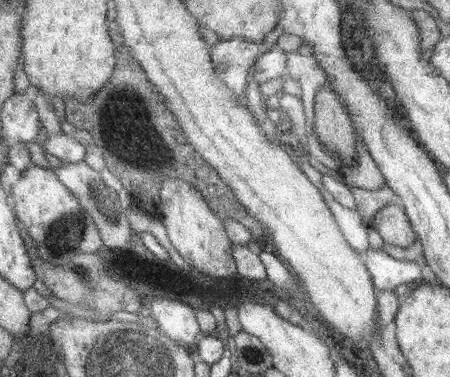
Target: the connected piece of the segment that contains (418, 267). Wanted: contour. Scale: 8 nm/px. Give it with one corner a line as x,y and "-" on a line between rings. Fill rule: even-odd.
369,249
363,255
363,261
367,263
367,271
373,275
373,283
377,287
377,295
381,291
393,291
397,285
401,283
413,283
417,279
431,279
429,275
429,267
427,261
423,257
423,261
397,261
393,257
389,257
383,249
381,251
373,251

